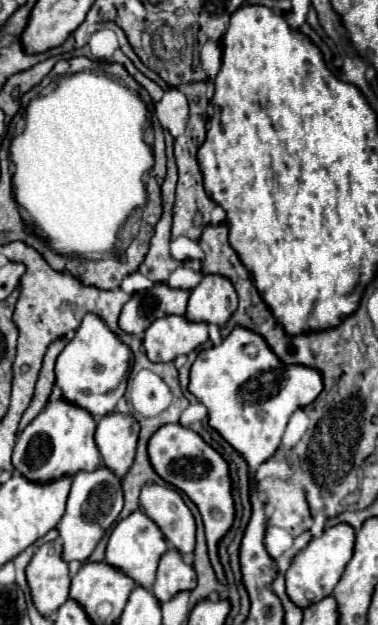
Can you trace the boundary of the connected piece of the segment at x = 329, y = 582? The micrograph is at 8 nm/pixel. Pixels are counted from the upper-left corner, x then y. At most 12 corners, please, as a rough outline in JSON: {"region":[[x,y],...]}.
{"region":[[326,528],[286,572],[302,608],[332,594],[352,558],[356,530]]}

